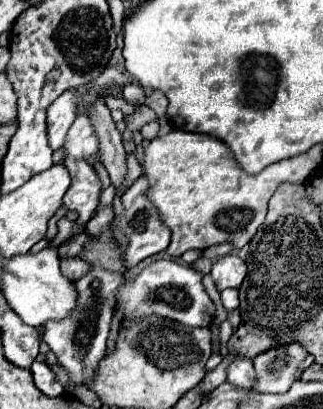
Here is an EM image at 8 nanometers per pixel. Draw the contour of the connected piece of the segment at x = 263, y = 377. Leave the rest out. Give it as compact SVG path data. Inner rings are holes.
M301 343L267 349L253 359L257 379L251 387L253 393L285 393L297 381L297 373L307 357Z

